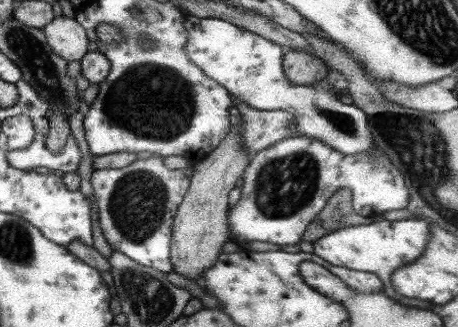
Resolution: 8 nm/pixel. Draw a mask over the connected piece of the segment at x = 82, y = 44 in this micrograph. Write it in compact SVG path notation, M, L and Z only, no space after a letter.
M56 16L41 29L47 46L66 62L80 60L86 53L88 38L74 18Z

